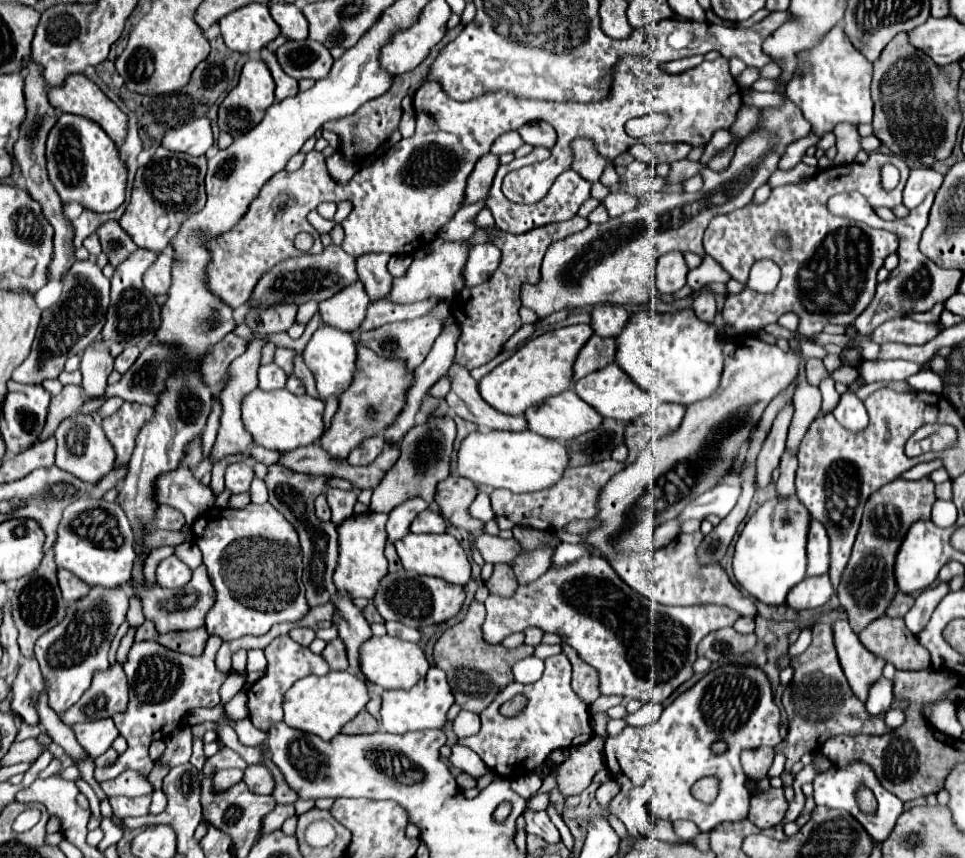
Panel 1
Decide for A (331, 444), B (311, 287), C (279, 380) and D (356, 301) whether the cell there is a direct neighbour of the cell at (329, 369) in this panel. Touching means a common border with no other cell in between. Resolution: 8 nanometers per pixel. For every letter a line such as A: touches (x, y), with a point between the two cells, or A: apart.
A: touches (356, 372)
B: apart
C: apart
D: touches (341, 330)

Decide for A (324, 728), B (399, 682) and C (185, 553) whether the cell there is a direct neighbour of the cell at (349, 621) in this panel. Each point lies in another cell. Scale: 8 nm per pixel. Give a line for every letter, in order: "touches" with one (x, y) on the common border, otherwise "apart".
A: touches (356, 675)
B: touches (359, 658)
C: apart

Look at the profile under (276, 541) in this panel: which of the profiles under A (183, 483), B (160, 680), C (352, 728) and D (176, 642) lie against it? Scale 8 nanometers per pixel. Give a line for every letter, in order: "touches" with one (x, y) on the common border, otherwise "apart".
A: touches (202, 515)
B: touches (218, 636)
C: apart
D: touches (206, 630)

